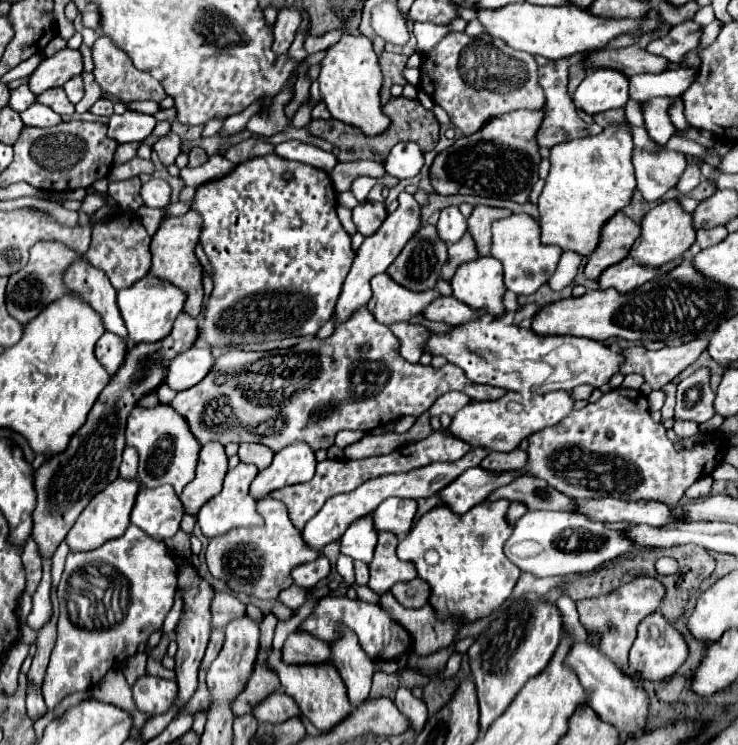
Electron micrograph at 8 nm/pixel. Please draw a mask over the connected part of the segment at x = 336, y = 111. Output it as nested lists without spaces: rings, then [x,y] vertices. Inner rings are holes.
[[[342,34],[342,38],[324,50],[324,58],[320,62],[318,84],[322,92],[322,100],[326,102],[332,118],[358,126],[364,134],[380,134],[388,128],[388,118],[382,112],[382,104],[378,98],[382,86],[382,74],[378,66],[378,56],[372,48],[372,42],[366,36]]]

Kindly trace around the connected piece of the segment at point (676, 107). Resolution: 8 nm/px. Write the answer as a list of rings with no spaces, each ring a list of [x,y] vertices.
[[[674,96],[674,104],[670,106],[670,120],[678,131],[684,131],[691,126],[686,122],[683,114],[684,104],[680,96]]]

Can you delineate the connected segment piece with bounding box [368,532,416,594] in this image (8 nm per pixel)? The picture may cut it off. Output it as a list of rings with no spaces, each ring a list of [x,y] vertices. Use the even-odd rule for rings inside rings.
[[[394,532],[378,534],[378,544],[374,550],[374,558],[370,562],[370,582],[368,582],[368,586],[378,594],[384,594],[394,584],[408,582],[416,576],[414,562],[406,562],[396,556],[398,542],[400,538],[396,538]]]

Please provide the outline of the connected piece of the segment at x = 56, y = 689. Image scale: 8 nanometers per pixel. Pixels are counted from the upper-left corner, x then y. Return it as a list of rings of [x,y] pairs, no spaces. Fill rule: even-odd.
[[[130,526],[124,536],[108,540],[104,546],[92,552],[70,552],[66,568],[58,586],[60,618],[58,618],[58,638],[50,656],[46,678],[42,684],[42,694],[48,710],[54,710],[68,694],[90,690],[98,684],[106,672],[136,654],[138,644],[146,642],[150,632],[160,630],[166,614],[174,604],[176,594],[176,564],[166,552],[162,540],[154,540],[138,526]]]

